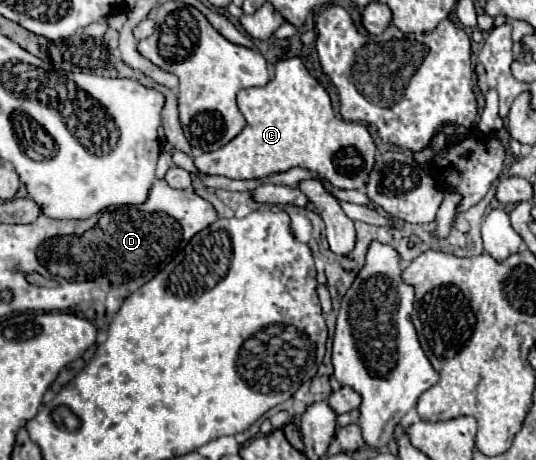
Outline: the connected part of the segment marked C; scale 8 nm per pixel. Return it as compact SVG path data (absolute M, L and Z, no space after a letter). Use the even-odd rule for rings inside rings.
M299 57L279 59L275 65L275 77L265 87L243 89L237 95L241 113L247 119L245 129L227 145L217 151L195 157L195 167L207 175L223 175L229 179L263 179L273 173L283 173L291 167L303 167L325 177L337 189L365 189L367 177L375 167L375 143L361 123L347 123L335 117L327 91L309 75Z

